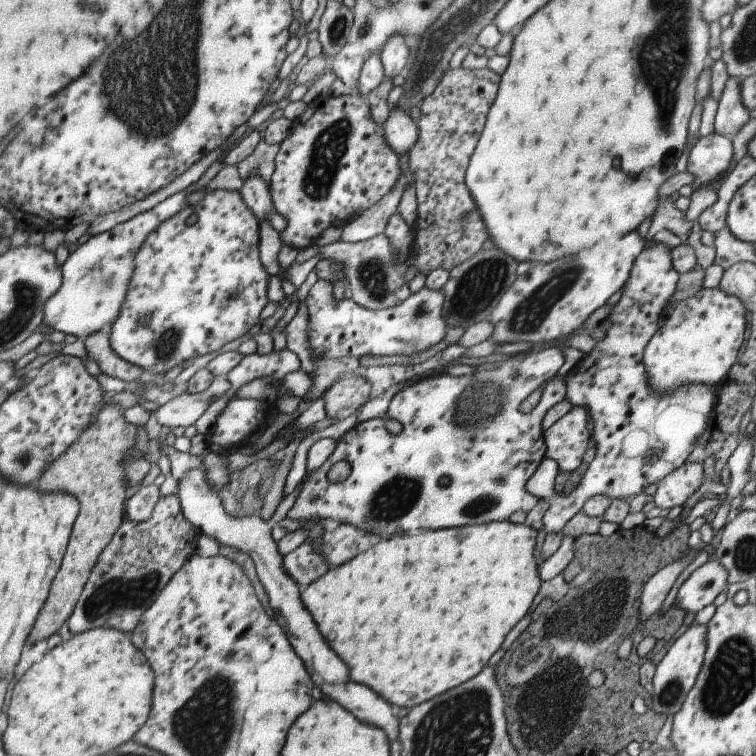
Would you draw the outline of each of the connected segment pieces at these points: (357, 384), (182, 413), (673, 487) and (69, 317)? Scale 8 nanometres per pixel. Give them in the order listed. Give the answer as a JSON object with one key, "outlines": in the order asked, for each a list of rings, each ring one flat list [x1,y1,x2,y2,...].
{"outlines":[[[348,376,338,379,324,393,324,408,328,418,342,420,354,412,369,399,372,384,360,376]],[[217,374,204,392,194,394,184,392,177,395,166,404,160,405,154,416,161,426,169,426,169,428,194,425,198,418,208,410,208,406,222,394,229,392,230,388,230,381,226,378,218,378]],[[688,462,657,483,653,505,666,510,684,507,684,502,698,490,704,478,704,462]],[[186,191,173,194,154,208,133,216,114,226,112,230,94,235,78,246,62,264,62,286,50,300,46,300,43,323,78,339,102,330,106,324,112,326,120,314,122,302,126,300,128,284,136,268,134,258,138,250,162,222,166,222,188,205,186,198]]]}

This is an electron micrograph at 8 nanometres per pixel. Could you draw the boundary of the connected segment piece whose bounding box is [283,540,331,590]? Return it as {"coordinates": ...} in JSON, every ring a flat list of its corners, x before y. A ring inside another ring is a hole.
{"coordinates":[[306,540,283,557,283,568,303,590,331,567,324,560,322,551,314,552,313,543]]}

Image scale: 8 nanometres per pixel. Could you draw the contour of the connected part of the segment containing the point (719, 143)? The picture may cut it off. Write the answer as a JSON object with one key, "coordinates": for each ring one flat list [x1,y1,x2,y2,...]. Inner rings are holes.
{"coordinates":[[713,133,701,139,691,148,686,172,694,176,694,192,708,181,713,181,714,190,728,178,728,168,733,161,732,140]]}

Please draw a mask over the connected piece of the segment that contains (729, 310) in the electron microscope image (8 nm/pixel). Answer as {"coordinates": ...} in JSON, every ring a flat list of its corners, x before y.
{"coordinates":[[703,287,679,307,668,312,665,325,658,327,644,349,648,388,656,396,670,396,686,385,714,387,736,364,746,332,746,306,719,287]]}

